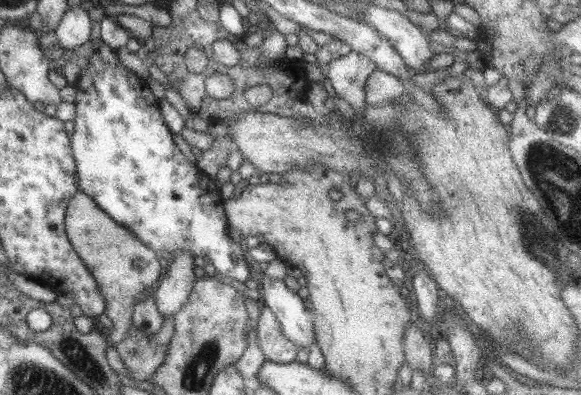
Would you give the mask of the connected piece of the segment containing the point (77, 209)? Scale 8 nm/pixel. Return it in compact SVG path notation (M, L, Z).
M81 191L76 193L68 203L65 227L70 244L78 253L80 260L84 262L84 266L94 276L94 280L98 282L98 288L100 288L102 297L106 302L105 313L113 323L112 331L107 333L108 341L111 346L117 347L120 342L128 338L128 334L133 328L135 299L139 296L139 293L143 293L143 291L150 289L154 283L160 281L163 275L164 269L160 266L160 261L158 261L159 255L142 244L136 234L132 234L126 227L110 218L106 212L96 205L92 198Z

